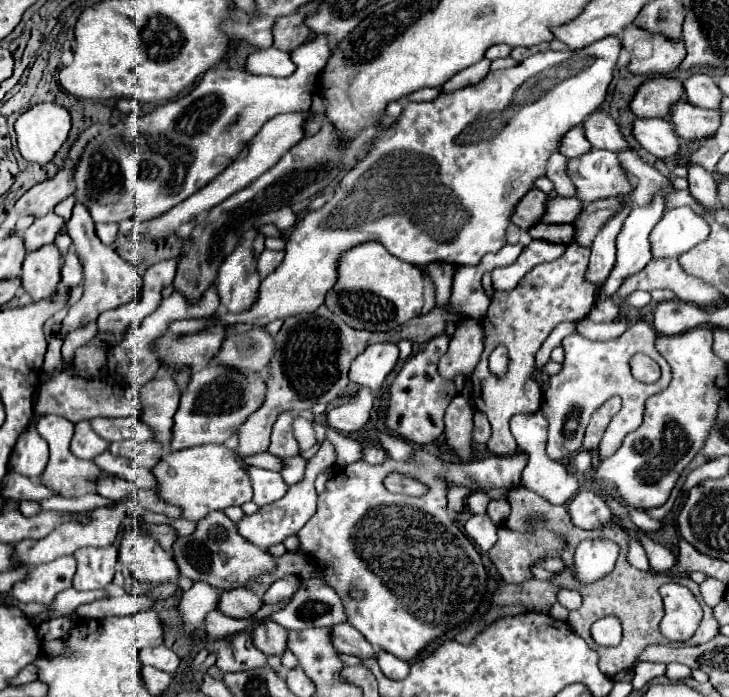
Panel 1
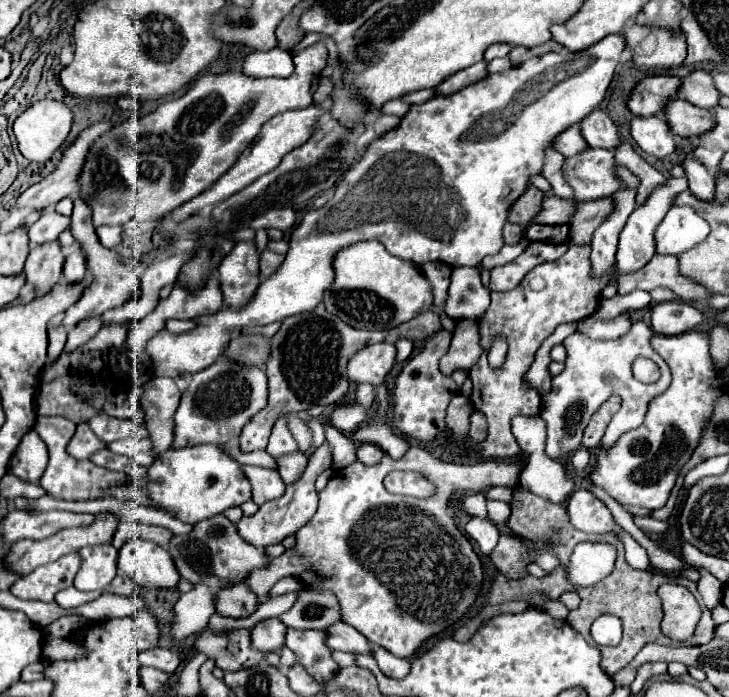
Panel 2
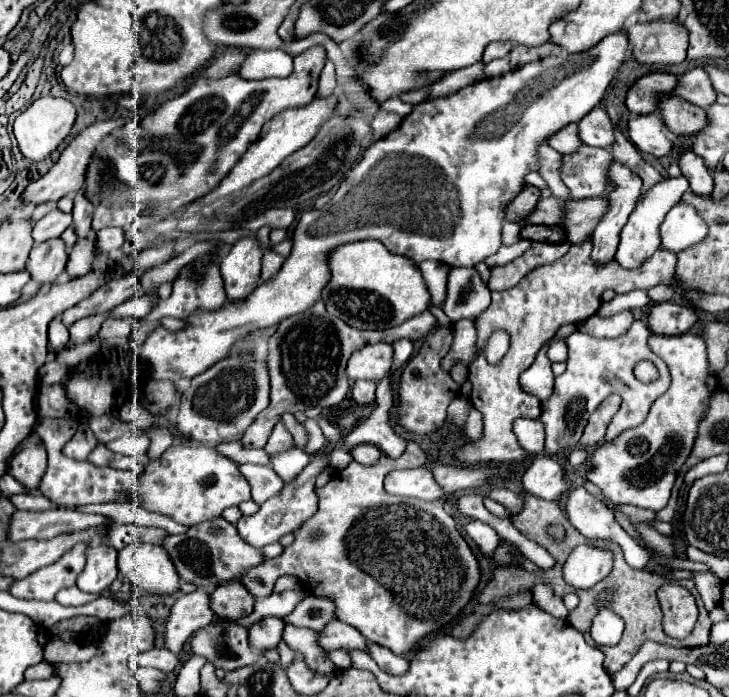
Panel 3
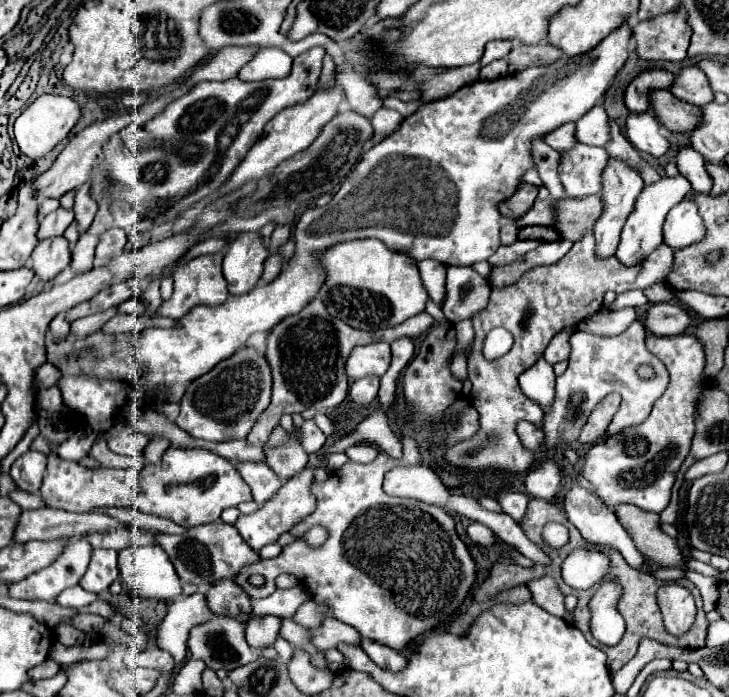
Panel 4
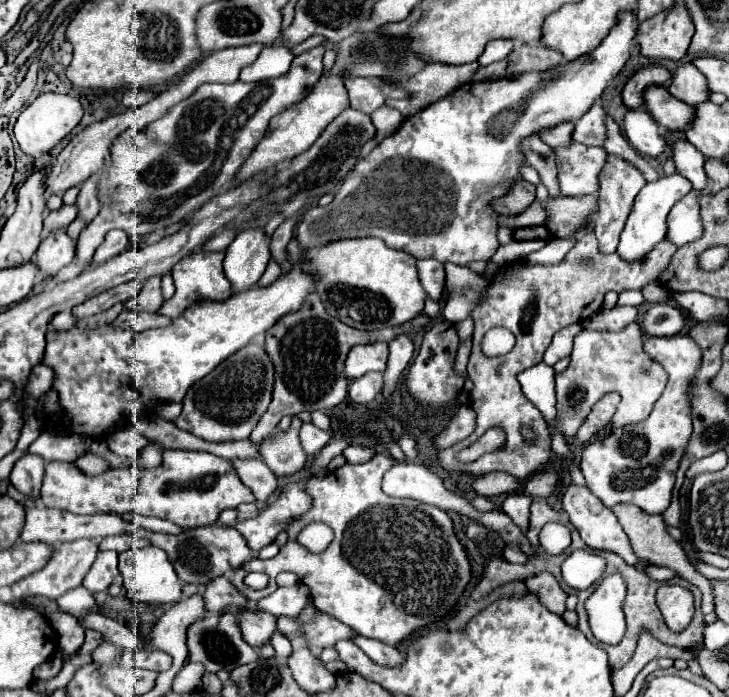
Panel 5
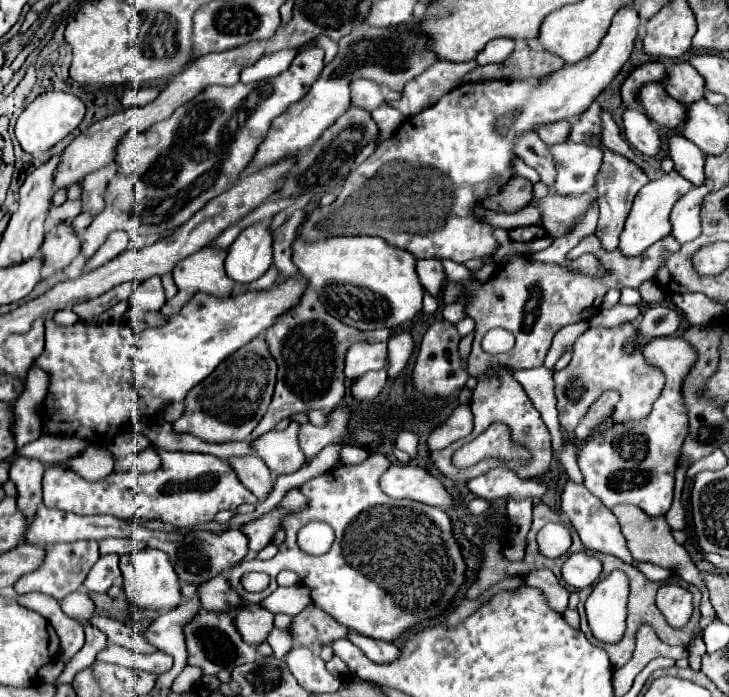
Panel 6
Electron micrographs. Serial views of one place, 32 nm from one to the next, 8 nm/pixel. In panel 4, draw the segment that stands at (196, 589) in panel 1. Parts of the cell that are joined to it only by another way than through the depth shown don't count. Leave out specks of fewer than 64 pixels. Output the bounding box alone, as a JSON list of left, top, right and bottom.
[156,590,212,666]

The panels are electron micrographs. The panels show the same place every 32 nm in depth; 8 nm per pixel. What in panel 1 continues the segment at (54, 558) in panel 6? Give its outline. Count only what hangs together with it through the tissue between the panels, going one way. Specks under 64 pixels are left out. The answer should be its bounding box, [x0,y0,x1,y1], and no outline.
[12,556,74,604]

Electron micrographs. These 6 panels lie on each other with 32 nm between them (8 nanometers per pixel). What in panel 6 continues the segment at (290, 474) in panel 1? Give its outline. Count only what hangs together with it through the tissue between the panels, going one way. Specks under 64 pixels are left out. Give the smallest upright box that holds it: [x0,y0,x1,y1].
[252,422,304,474]

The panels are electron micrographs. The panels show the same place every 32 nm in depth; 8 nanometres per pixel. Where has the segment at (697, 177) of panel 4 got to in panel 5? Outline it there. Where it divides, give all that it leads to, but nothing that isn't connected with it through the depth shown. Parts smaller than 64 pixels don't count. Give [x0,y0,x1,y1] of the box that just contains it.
[674,140,708,190]

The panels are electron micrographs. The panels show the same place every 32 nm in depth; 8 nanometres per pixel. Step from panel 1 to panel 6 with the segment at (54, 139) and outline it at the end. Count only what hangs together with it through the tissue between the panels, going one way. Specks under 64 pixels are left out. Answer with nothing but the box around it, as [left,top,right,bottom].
[14,92,84,154]

